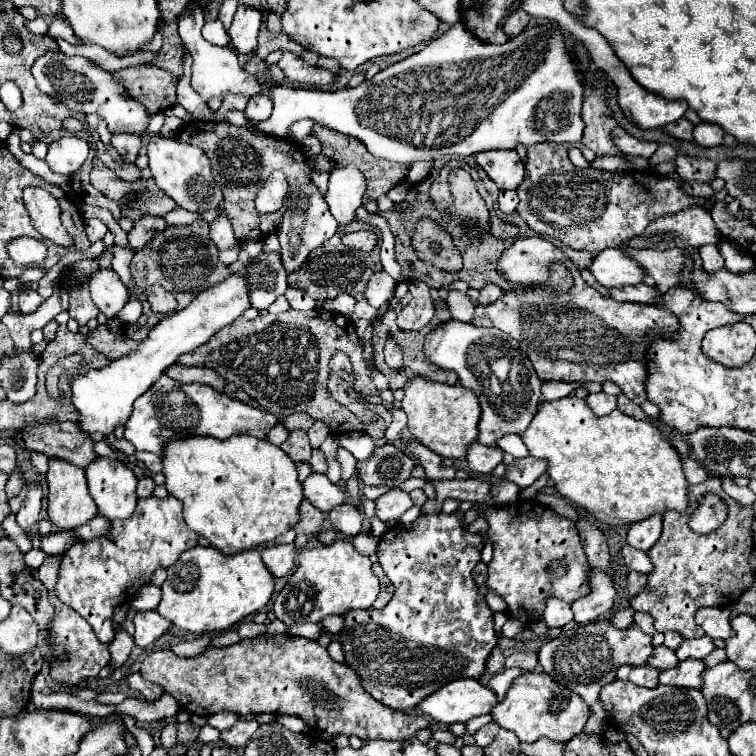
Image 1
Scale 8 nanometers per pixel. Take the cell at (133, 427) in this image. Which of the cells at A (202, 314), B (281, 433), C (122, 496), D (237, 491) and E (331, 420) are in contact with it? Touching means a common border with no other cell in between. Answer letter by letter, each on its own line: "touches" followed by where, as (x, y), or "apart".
A: touches (141, 394)
B: touches (270, 429)
C: apart
D: touches (211, 437)
E: touches (269, 412)

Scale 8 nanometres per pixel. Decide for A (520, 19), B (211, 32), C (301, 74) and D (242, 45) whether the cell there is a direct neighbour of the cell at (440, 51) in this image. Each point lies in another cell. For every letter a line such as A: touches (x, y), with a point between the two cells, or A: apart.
A: touches (520, 33)
B: touches (210, 41)
C: touches (302, 87)
D: touches (236, 51)

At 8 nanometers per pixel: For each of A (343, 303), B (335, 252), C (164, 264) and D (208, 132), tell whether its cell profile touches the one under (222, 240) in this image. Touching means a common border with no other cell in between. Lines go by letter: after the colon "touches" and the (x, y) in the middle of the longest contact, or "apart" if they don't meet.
A: apart
B: apart
C: touches (211, 238)
D: touches (232, 226)

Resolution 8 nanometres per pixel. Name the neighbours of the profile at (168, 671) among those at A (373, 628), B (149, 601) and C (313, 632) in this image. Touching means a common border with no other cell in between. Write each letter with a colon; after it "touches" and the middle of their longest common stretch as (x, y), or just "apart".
A: touches (371, 695)
B: apart
C: touches (302, 636)

